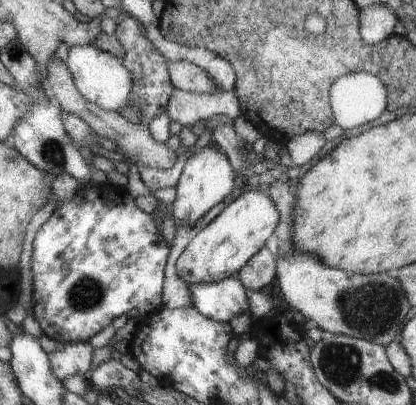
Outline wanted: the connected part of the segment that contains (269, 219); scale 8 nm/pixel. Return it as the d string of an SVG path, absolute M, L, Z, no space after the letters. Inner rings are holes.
M265 189L245 191L217 215L205 229L193 233L192 241L185 247L176 262L176 271L181 281L189 286L203 281L203 283L217 283L229 278L233 273L239 272L257 251L266 244L267 239L275 232L279 225L280 214L275 201L266 193Z

